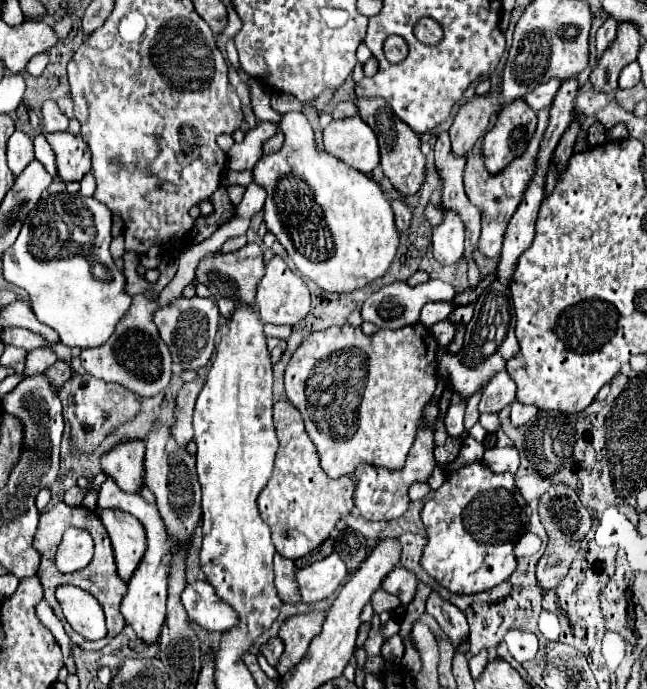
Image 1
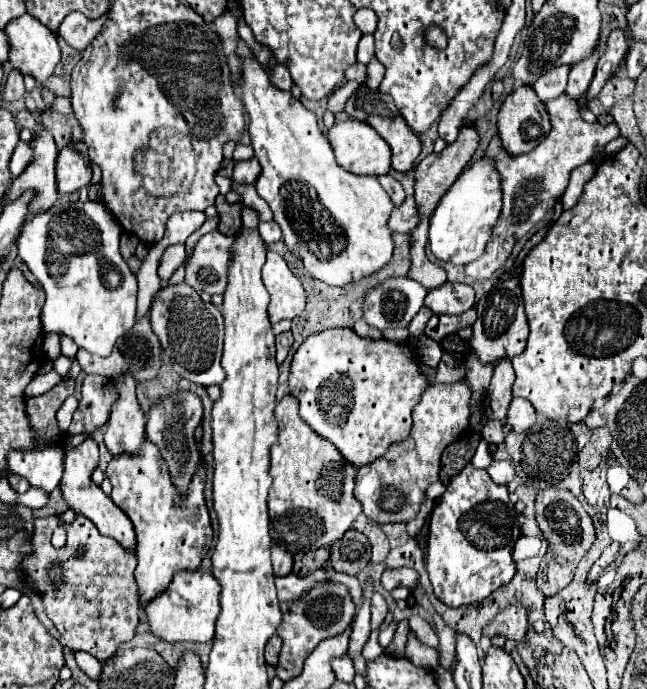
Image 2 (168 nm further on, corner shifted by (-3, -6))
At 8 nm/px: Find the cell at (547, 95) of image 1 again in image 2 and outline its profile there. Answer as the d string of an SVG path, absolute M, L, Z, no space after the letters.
M558 66L554 70L548 70L546 74L542 74L536 82L534 82L534 92L540 98L540 102L548 102L552 98L558 98L564 88L566 88L566 78L568 78L568 66Z

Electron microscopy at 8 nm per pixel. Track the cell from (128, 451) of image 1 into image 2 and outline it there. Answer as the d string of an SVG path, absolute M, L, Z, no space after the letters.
M126 376L116 380L116 388L120 398L112 408L112 418L108 420L104 442L112 456L136 456L146 440L146 418L136 402L136 382Z

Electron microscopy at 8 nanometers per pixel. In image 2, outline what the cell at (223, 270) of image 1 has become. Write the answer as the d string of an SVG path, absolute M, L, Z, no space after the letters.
M218 230L204 234L194 248L186 266L186 282L210 296L224 294L228 284L228 266L232 262L234 236L224 236Z

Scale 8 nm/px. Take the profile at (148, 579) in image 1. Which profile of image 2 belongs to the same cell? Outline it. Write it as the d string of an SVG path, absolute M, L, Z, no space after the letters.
M144 442L138 456L112 458L106 470L112 482L112 502L132 520L136 528L136 572L140 608L144 608L160 590L168 588L176 570L198 570L202 558L212 546L212 526L204 504L204 464L198 466L188 496L182 500L168 478L168 466L152 442Z

